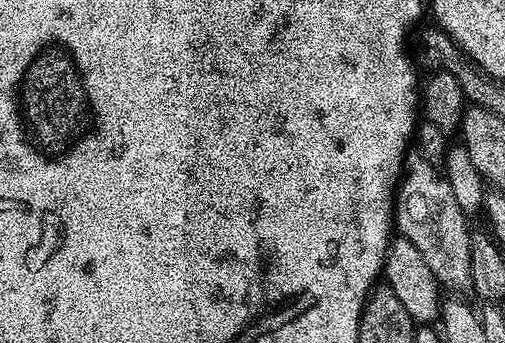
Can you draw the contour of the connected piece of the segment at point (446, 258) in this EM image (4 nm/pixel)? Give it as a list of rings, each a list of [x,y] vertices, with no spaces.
[[[419,152],[407,155],[398,189],[394,194],[394,226],[422,252],[422,260],[440,281],[441,287],[464,292],[471,287],[471,246],[473,231],[468,231],[469,215],[454,198],[454,188],[437,167],[427,163]]]

